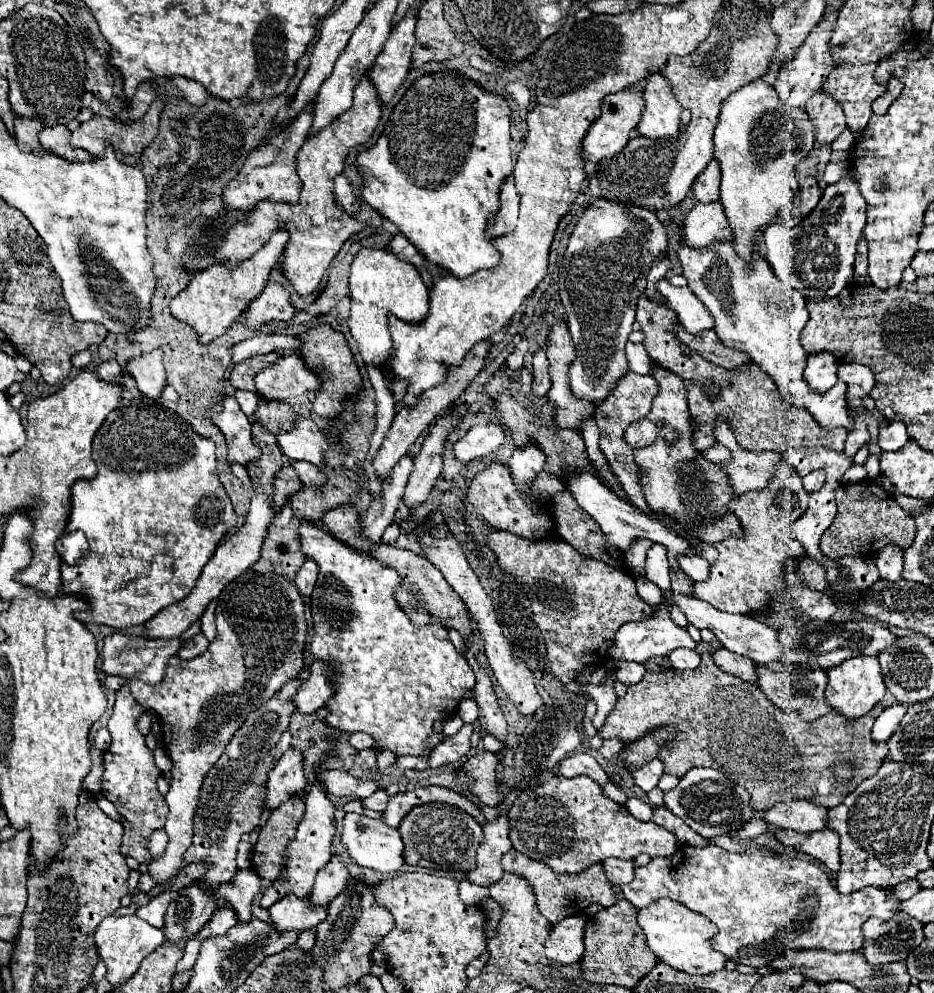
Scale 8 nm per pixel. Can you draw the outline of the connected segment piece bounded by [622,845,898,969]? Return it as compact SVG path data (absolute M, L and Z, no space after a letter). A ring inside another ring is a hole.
M682 845L672 857L652 859L644 867L636 867L634 879L628 885L622 885L624 897L638 909L648 907L650 903L668 897L684 903L688 909L702 913L716 927L718 933L710 939L712 947L724 953L730 961L752 965L752 967L768 967L774 951L804 951L804 949L824 949L832 953L842 951L858 951L862 947L862 923L870 917L888 919L898 911L898 899L886 897L884 889L864 887L850 895L842 895L832 883L830 877L822 871L822 867L802 861L782 857L774 851L744 851L732 853L716 845L692 847Z

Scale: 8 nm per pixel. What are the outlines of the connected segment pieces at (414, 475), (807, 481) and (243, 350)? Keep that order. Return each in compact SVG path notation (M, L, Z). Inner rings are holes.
M454 417L436 419L436 425L432 425L430 435L422 443L420 453L414 457L414 471L408 477L408 485L402 497L402 503L408 509L416 509L428 499L442 469L442 447L444 447L446 435L452 429L456 429L456 425L458 421Z
M812 471L812 473L808 473L806 477L802 477L804 489L806 489L808 493L812 493L812 491L818 491L818 489L824 485L824 481L826 481L826 475L824 475L824 471Z
M256 335L250 339L244 339L230 347L230 355L234 363L242 363L244 359L274 351L274 349L296 349L296 337L290 335Z

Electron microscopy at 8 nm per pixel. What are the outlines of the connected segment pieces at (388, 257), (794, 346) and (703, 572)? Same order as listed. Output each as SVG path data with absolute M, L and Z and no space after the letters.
M362 247L350 267L350 319L348 327L352 337L358 343L358 351L364 363L376 363L386 369L388 351L392 347L390 331L386 327L388 315L396 315L402 321L422 321L428 313L428 287L420 275L420 271L408 263L398 259L390 249L368 249Z
M678 227L678 259L684 269L684 277L688 279L688 287L708 305L710 313L714 313L716 325L714 331L718 333L720 341L732 349L742 349L750 355L754 363L760 365L770 377L774 377L776 385L780 387L782 397L790 405L806 407L816 421L824 427L844 427L852 429L852 419L848 419L846 411L846 383L834 385L826 393L816 393L808 387L803 379L808 354L800 343L800 331L808 321L808 311L804 307L802 293L796 289L786 287L772 267L768 265L766 257L758 253L758 245L754 245L752 261L746 263L738 257L732 241L710 243L702 249L694 249L684 243L684 231Z
M680 553L678 555L678 565L692 581L708 581L708 577L710 577L710 565L700 555Z

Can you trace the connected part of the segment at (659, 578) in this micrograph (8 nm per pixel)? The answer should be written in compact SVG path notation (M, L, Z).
M652 543L646 555L646 577L656 583L662 591L662 603L666 607L672 607L672 602L668 599L671 591L670 563L668 563L668 553L664 545Z

